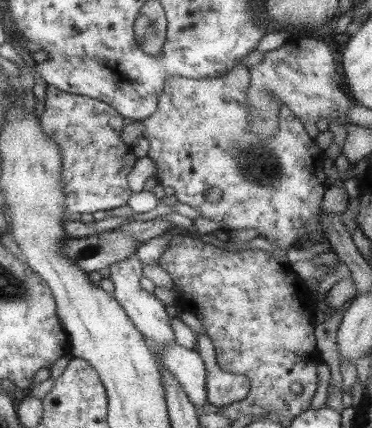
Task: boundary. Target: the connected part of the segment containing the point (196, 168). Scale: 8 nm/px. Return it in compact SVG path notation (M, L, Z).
M243 62L233 67L231 71L227 71L225 75L217 77L191 79L178 75L169 76L169 78L165 80L164 91L161 97L159 97L158 110L155 111L153 115L147 117L147 119L141 120L143 126L145 126L142 135L149 141L150 148L148 156L157 164L157 183L163 185L165 188L172 187L175 190L174 195L177 196L179 202L196 208L201 212L201 216L205 218L223 223L223 235L232 229L257 229L257 236L267 239L271 244L278 246L287 254L287 251L293 248L294 244L299 242L301 236L305 235L305 233L308 234L308 237L310 237L309 240L312 241L311 235L304 224L307 221L312 221L317 218L324 192L329 187L329 181L323 167L324 154L321 149L317 147L315 139L305 131L304 123L301 119L299 119L293 111L289 111L289 108L285 105L281 107L281 121L279 119L277 133L275 133L273 137L263 137L263 139L261 139L255 131L251 131L251 119L249 119L249 112L251 111L249 111L249 99L247 99L249 84L250 69L245 67Z

